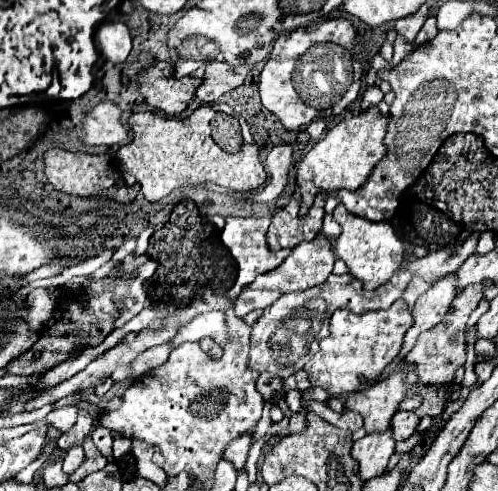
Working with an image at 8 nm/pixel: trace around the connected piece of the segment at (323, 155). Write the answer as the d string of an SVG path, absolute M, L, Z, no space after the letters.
M373 106L355 118L341 120L319 142L315 142L315 146L299 162L295 174L297 194L301 198L299 210L301 216L305 216L307 210L313 206L317 194L333 194L337 190L357 190L369 180L369 174L387 152L383 144L387 120L389 116L381 116L379 110Z

